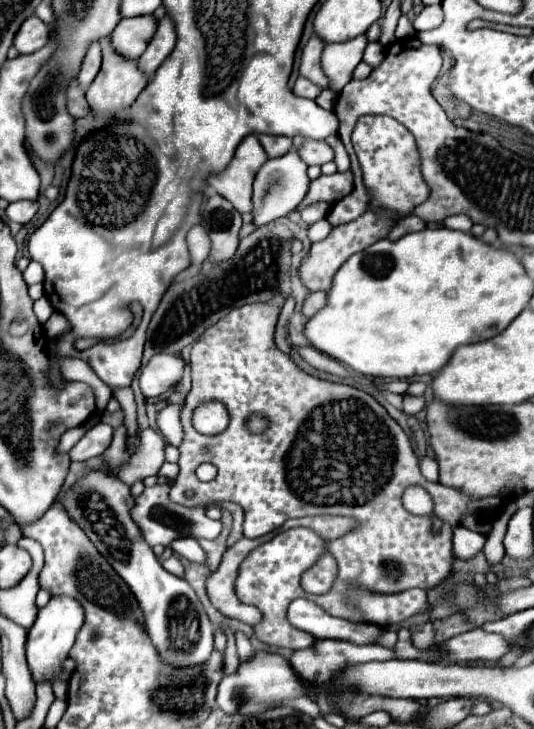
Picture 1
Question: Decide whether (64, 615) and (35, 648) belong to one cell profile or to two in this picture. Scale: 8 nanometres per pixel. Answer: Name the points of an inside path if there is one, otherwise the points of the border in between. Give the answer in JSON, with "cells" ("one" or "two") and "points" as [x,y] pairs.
{"cells":"one","points":[[50,632]]}

